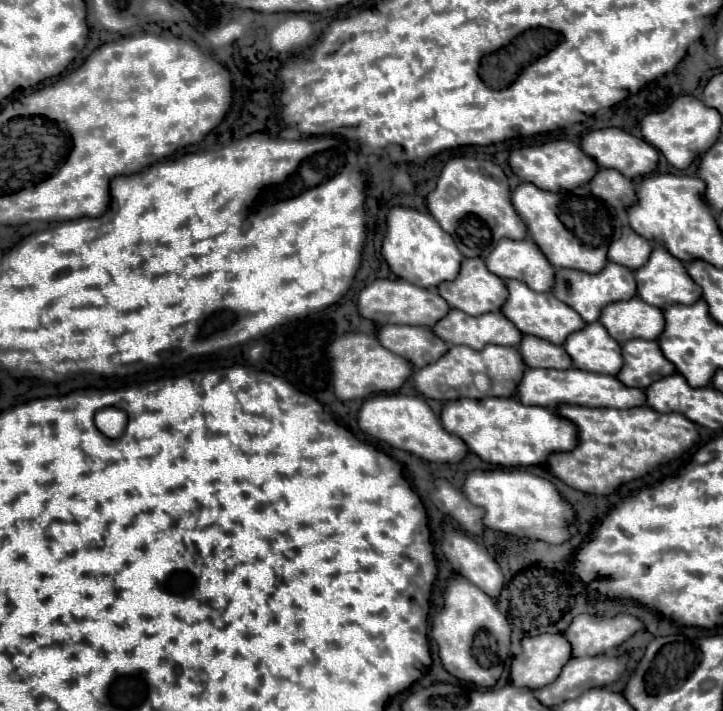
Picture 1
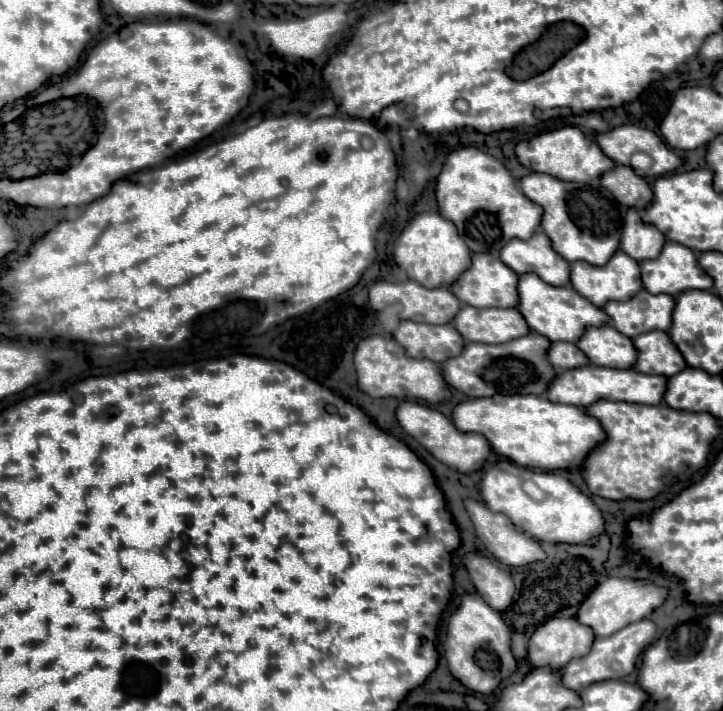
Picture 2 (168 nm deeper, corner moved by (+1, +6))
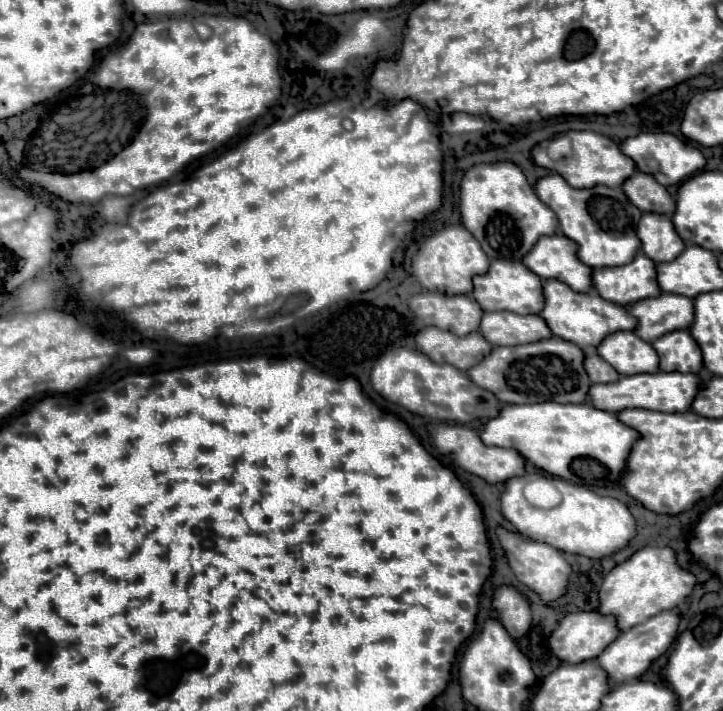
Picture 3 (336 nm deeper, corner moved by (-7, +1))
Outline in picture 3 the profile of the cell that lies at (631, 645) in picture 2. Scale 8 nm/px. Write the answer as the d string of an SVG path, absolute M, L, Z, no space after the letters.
M667 609L667 611L661 611L653 617L649 617L645 623L641 625L635 625L627 631L623 631L599 657L597 657L597 663L609 673L609 681L611 683L625 683L629 679L637 679L641 677L647 667L657 659L661 657L673 643L673 639L677 637L677 629L679 629L679 621L681 621L681 615L673 609Z

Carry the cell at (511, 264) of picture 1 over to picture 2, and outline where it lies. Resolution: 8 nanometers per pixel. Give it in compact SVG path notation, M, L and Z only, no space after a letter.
M535 232L529 240L513 238L501 250L501 262L513 272L533 272L551 286L569 284L569 262L565 262L553 248L545 232Z

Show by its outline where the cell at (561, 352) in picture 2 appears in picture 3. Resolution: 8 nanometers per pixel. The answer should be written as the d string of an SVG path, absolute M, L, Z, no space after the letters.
M587 353L585 371L589 371L589 377L593 379L593 383L615 383L619 379L619 373L597 353Z

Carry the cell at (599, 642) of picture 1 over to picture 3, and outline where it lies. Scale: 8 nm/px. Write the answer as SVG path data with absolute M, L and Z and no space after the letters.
M643 547L605 575L599 591L599 611L603 615L615 615L619 629L627 631L629 627L645 623L645 619L665 609L675 609L691 595L695 583L697 577L691 571L679 567L677 555L671 547Z

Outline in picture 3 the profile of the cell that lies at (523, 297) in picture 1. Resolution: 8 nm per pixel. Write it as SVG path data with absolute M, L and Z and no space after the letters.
M557 279L543 281L543 291L545 291L545 307L541 311L541 317L547 321L553 335L557 335L565 341L577 343L581 349L597 347L611 333L633 331L637 327L637 319L633 319L633 315L629 315L627 307L615 305L615 303L603 299L595 291L577 293L569 285L565 285L563 281L557 281Z

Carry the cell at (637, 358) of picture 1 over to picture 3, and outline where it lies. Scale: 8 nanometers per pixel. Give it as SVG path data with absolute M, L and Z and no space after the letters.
M673 331L659 337L653 343L659 353L661 371L681 371L681 373L699 373L703 369L703 353L693 335L685 331Z

